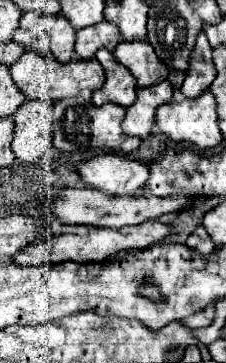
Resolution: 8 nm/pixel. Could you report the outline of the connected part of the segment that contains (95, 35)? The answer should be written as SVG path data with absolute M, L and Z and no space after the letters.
M94 24L92 28L84 28L84 32L76 32L76 56L80 60L90 60L100 48L114 52L116 44L120 42L120 34L112 24Z

